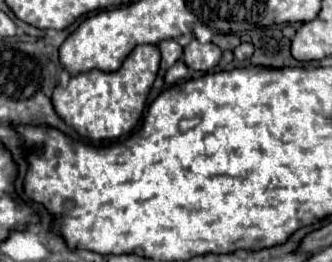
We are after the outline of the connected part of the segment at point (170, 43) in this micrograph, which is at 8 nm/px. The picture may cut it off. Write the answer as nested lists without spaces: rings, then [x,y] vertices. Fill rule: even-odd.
[[[162,40],[158,44],[158,48],[160,48],[160,54],[162,54],[162,64],[160,64],[162,70],[170,68],[176,60],[180,60],[182,52],[184,52],[184,48],[176,40]]]

